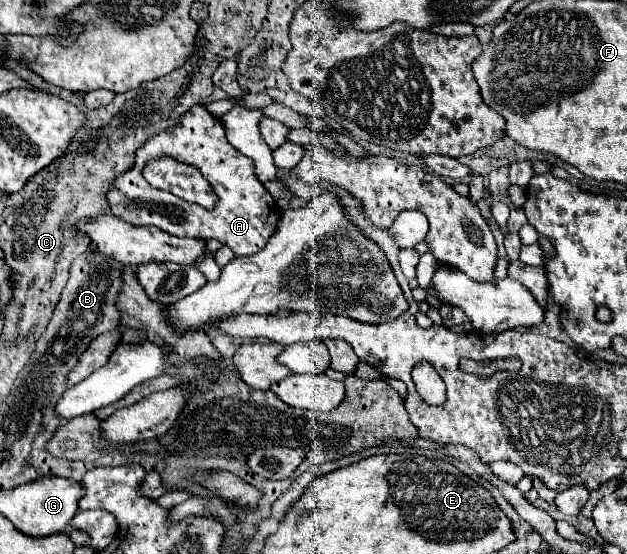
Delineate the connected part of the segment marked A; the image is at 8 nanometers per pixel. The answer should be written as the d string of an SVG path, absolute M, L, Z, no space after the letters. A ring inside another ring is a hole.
M200 104L180 116L180 124L176 124L176 128L168 128L168 132L160 132L160 136L152 136L152 140L148 140L144 148L136 150L136 166L132 166L130 172L122 172L120 176L116 176L116 180L112 180L112 188L108 190L108 210L128 224L156 226L172 236L198 240L216 238L226 244L236 256L252 256L260 252L278 224L276 218L280 220L280 208L276 206L270 192L256 178L254 162L232 148L232 144L228 144L222 122ZM162 154L192 164L202 172L202 176L212 184L218 194L218 204L214 210L184 202L170 192L152 188L144 180L144 164Z

